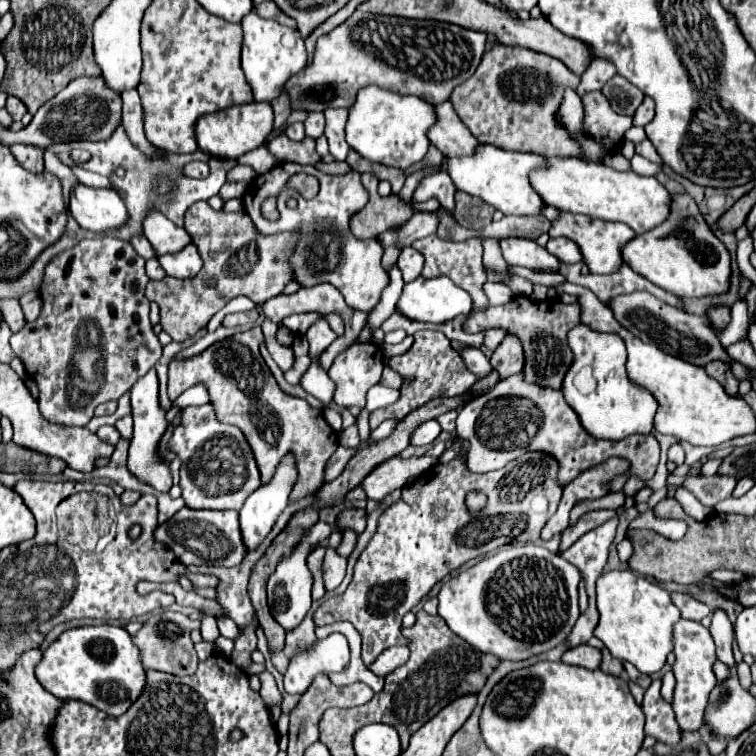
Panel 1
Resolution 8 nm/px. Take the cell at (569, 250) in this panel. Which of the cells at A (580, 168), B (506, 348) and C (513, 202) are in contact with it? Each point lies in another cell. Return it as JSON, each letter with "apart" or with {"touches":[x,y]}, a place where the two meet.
{"A":"apart","B":"apart","C":"apart"}

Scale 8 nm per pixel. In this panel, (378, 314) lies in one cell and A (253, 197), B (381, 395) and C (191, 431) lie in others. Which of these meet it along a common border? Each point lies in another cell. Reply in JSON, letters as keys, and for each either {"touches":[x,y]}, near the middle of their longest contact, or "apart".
{"A":{"touches":[381,293]},"B":"apart","C":"apart"}

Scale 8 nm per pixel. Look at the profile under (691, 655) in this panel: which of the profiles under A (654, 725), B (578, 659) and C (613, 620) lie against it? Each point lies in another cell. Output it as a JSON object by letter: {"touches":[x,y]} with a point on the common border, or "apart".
{"A":{"touches":[675,717]},"B":"apart","C":{"touches":[672,634]}}

